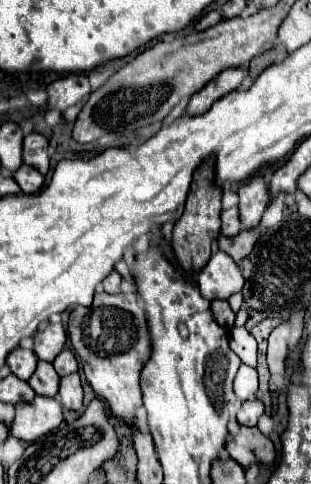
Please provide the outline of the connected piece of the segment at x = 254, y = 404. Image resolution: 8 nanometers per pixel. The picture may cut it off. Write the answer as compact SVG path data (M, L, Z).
M251 399L241 405L241 409L237 413L237 421L239 421L239 425L255 427L261 415L263 415L263 403L259 399Z

